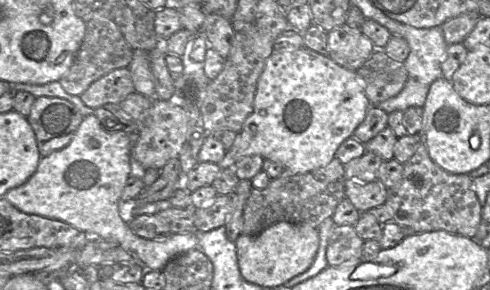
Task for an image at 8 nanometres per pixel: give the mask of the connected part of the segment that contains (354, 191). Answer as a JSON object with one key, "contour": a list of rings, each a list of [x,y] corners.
{"contour":[[[343,179],[345,197],[360,212],[382,205],[386,202],[387,189],[378,180],[372,182],[360,182],[356,180]]]}

